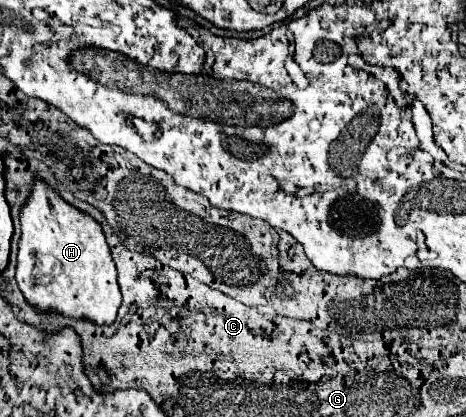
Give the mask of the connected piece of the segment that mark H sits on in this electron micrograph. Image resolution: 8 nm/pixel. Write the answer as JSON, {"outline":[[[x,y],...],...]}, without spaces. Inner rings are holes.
{"outline":[[[35,181],[21,209],[21,231],[17,283],[29,305],[71,319],[87,319],[95,325],[111,325],[121,305],[121,291],[99,223],[65,203],[43,181]]]}

